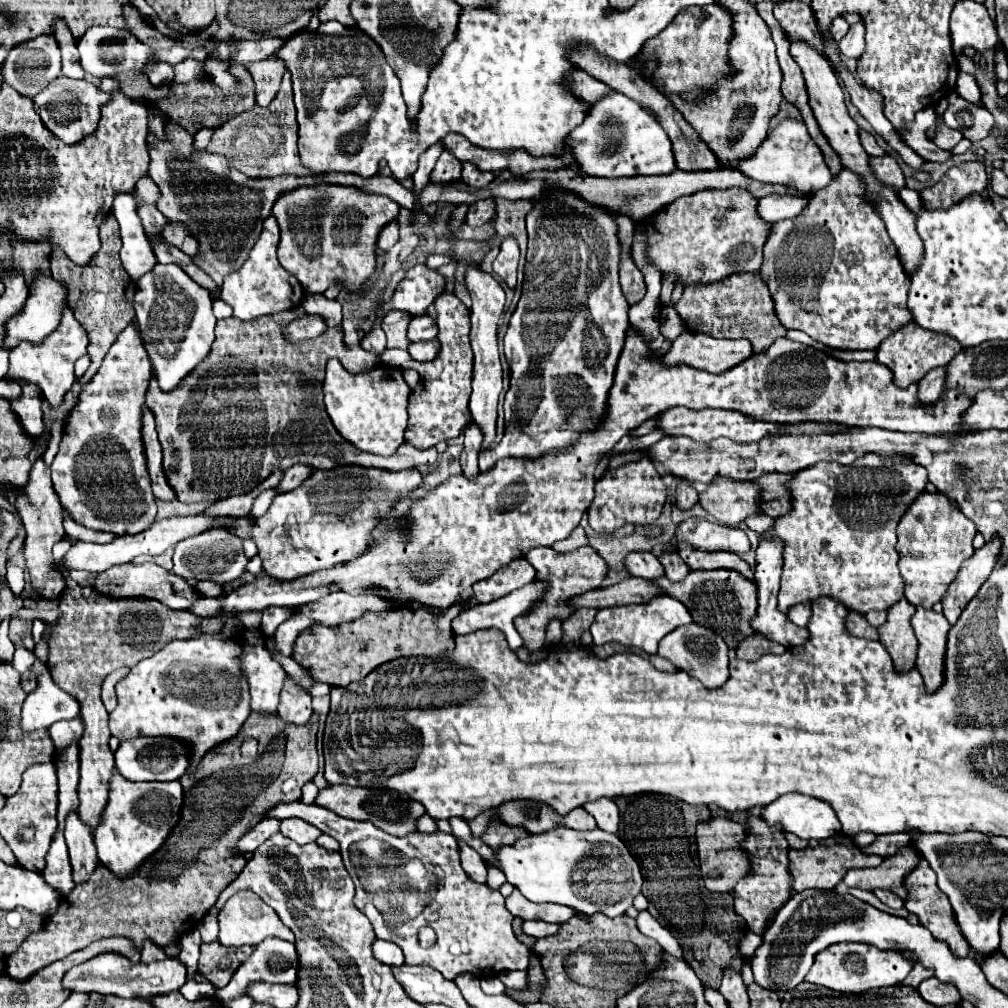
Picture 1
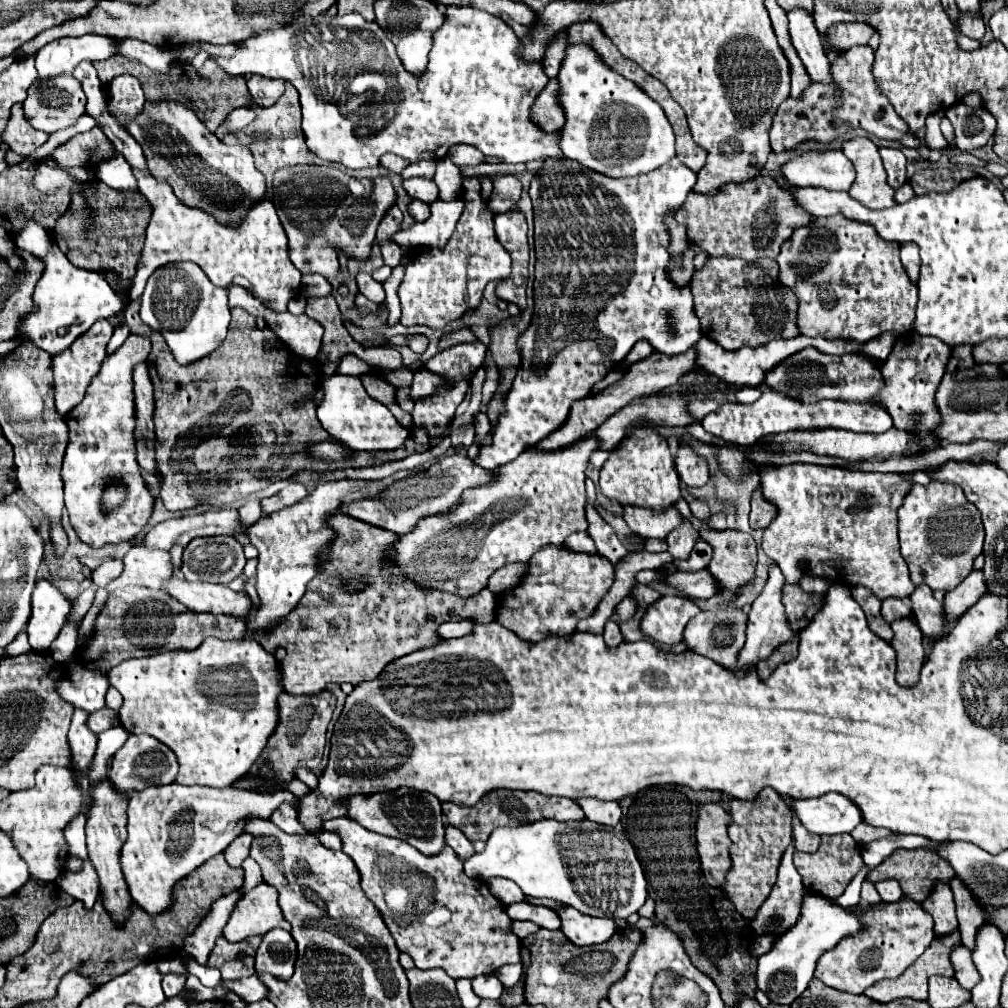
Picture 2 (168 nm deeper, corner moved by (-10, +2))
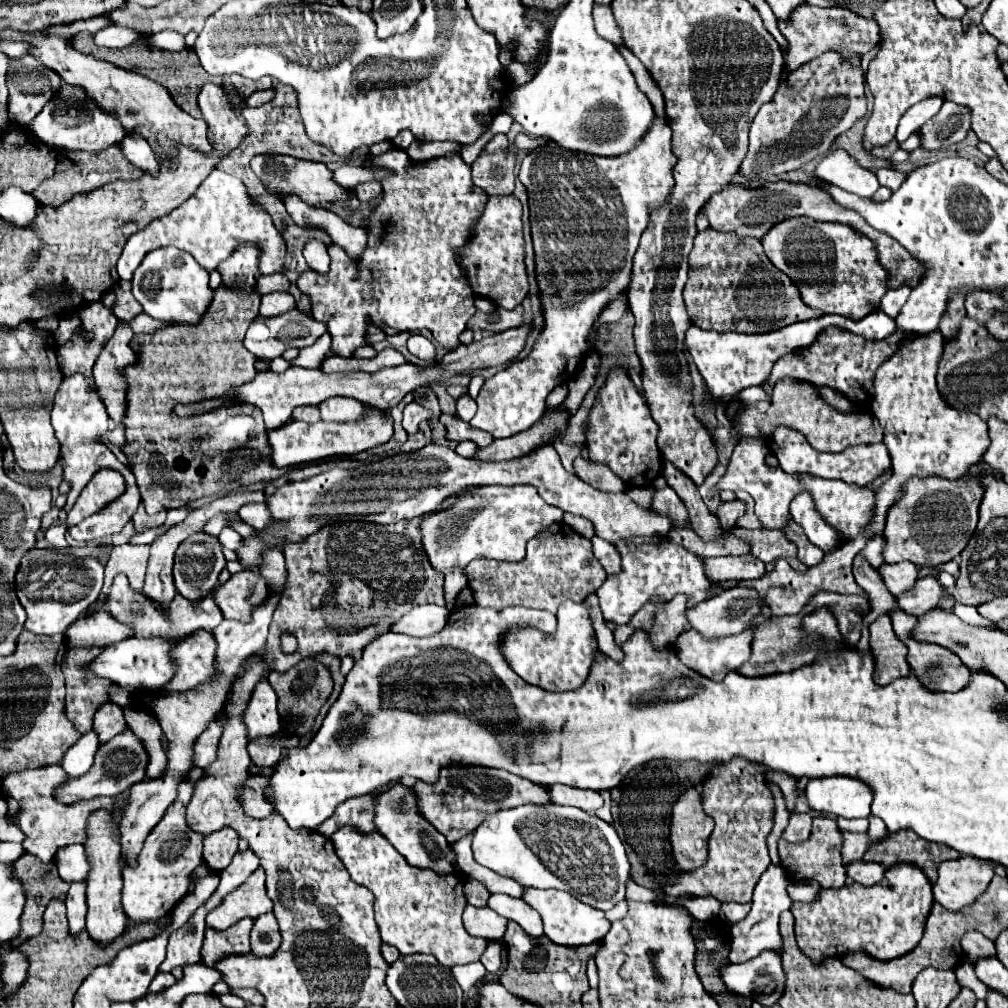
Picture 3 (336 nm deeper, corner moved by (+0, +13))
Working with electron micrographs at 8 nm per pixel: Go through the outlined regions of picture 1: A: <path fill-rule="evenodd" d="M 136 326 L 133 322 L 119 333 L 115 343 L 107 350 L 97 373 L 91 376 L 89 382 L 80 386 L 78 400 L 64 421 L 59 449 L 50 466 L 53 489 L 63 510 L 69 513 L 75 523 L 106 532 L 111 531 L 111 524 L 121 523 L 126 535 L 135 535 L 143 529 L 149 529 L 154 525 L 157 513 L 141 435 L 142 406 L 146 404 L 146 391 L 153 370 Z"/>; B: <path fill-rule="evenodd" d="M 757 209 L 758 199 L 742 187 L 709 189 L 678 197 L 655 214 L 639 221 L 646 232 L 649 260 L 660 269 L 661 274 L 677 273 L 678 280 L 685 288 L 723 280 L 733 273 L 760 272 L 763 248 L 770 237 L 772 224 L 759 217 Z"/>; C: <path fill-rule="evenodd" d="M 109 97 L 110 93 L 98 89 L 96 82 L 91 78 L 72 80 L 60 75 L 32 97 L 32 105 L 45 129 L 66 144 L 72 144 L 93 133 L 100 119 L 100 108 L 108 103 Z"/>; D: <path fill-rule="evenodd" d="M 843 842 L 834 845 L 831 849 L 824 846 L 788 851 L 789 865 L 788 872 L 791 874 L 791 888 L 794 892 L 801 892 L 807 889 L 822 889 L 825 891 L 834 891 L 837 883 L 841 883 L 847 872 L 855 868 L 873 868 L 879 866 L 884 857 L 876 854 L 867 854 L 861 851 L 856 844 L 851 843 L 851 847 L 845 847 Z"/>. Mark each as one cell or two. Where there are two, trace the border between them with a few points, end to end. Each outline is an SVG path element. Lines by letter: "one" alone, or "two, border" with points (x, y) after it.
A: one
B: one
C: one
D: one

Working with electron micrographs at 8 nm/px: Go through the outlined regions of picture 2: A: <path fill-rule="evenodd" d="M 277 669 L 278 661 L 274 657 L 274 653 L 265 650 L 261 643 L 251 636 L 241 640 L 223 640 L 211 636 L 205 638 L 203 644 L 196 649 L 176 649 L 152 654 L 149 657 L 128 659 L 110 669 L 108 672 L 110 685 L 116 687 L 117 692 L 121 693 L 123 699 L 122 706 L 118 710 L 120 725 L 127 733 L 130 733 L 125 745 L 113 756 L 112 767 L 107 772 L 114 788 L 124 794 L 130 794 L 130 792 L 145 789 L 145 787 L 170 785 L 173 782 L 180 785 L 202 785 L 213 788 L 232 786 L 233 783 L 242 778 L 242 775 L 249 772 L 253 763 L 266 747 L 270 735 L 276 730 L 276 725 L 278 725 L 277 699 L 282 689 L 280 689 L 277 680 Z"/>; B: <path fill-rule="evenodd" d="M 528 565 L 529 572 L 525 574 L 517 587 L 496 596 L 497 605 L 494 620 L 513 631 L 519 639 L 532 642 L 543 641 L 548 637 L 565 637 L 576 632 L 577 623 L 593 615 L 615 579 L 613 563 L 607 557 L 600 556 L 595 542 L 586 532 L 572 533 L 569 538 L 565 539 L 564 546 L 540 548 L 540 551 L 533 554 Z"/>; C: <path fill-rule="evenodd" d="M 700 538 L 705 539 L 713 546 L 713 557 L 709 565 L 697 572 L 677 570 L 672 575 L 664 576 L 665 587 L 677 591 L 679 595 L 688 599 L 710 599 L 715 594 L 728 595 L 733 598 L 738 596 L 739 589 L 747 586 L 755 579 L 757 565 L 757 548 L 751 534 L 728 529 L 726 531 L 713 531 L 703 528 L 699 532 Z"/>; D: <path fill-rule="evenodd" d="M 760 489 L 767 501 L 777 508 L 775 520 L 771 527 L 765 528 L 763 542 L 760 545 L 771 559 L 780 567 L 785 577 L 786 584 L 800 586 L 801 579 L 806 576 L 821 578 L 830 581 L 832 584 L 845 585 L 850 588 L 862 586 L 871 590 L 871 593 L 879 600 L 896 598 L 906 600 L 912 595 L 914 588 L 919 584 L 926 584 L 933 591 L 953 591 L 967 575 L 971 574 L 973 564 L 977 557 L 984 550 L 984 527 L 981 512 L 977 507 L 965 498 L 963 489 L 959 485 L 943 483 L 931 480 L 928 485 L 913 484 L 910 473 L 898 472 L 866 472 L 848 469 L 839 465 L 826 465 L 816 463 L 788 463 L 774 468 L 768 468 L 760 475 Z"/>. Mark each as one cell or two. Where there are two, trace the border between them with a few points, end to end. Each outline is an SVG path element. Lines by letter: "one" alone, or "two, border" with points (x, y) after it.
A: two, border (130, 734), (149, 734), (160, 740), (172, 751), (179, 766), (175, 777), (176, 781)
B: two, border (564, 546), (566, 545), (573, 551), (599, 555)
C: two, border (706, 567), (708, 573), (715, 580), (718, 592)
D: two, border (914, 485), (897, 510), (897, 537), (899, 552), (904, 558), (910, 579), (916, 585)

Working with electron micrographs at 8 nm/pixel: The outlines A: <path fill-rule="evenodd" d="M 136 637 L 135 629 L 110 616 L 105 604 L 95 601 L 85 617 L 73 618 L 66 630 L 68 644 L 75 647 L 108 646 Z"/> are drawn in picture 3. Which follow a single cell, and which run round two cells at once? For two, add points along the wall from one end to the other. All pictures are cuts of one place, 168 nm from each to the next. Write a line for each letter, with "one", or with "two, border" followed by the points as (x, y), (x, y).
A: one

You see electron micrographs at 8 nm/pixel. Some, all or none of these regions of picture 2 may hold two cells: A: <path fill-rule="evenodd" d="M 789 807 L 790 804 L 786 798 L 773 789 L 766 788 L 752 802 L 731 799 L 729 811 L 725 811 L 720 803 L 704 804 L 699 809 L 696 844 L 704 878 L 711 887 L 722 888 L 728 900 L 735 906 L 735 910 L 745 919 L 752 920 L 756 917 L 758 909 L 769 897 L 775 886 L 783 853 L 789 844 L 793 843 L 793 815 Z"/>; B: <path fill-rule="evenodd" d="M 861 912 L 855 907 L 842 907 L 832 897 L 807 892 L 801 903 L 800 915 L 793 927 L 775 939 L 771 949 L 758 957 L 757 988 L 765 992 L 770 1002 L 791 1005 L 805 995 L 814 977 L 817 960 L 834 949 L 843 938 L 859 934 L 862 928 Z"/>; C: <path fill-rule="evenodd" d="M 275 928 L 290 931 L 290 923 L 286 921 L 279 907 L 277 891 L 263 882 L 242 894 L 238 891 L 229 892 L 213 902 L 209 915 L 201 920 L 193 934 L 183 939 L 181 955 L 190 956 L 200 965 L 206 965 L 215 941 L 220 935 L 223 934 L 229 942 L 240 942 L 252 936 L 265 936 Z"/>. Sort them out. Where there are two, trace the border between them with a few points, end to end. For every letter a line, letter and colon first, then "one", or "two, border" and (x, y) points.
A: two, border (729, 811), (731, 818), (727, 833), (731, 841), (731, 864), (722, 887)
B: one
C: two, border (241, 894), (223, 927), (222, 933)

